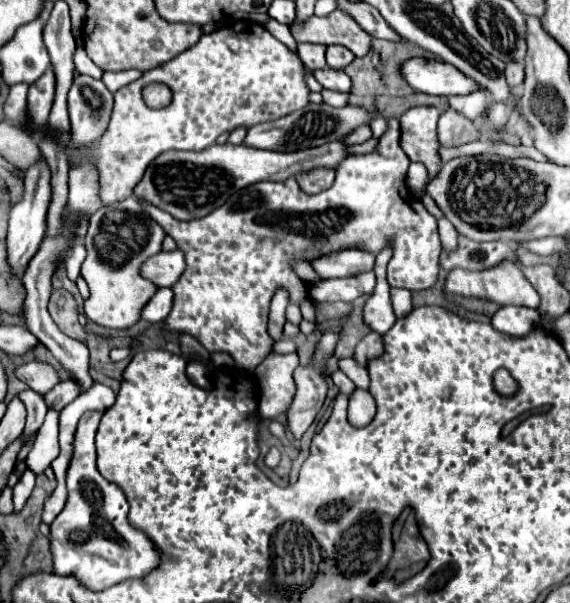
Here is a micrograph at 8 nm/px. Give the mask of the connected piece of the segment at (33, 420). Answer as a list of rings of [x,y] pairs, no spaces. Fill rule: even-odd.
[[[30,388],[24,390],[24,392],[20,392],[20,400],[26,402],[28,418],[26,418],[26,428],[24,428],[24,432],[26,432],[26,440],[28,440],[28,438],[42,426],[48,406],[44,404],[44,398],[42,398],[38,392],[30,390]]]

